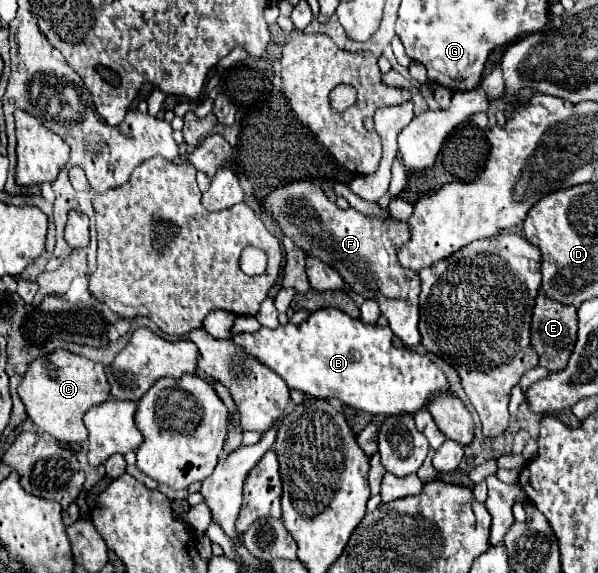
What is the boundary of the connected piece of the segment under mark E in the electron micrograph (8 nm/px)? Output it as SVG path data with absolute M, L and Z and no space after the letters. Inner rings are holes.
M541 291L535 301L535 311L533 311L533 341L531 345L539 353L539 365L545 367L551 373L563 371L569 355L573 353L573 345L577 343L577 313L573 305L563 305L559 301L553 301L545 297Z

